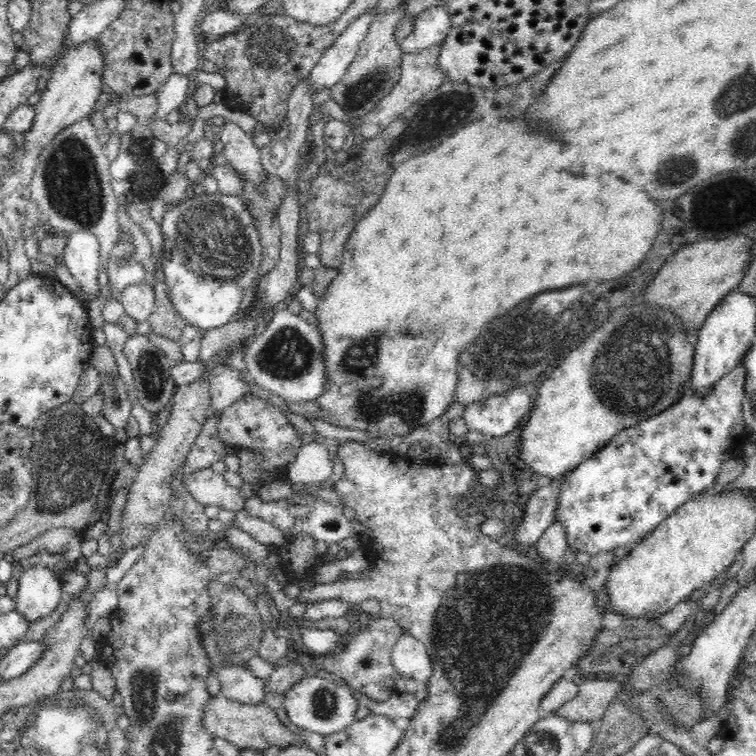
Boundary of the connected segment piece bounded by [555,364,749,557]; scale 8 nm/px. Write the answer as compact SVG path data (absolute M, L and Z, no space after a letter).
M743 364L732 368L712 385L705 397L696 395L692 387L688 386L674 406L648 418L646 422L621 430L590 458L563 475L555 520L563 524L568 547L576 553L588 553L590 557L628 547L650 534L690 498L698 496L704 490L710 490L716 484L722 464L735 457L749 440L743 418L746 375Z

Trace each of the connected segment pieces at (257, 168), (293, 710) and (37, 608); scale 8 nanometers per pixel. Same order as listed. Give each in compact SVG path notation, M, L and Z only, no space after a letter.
M226 120L222 128L217 131L224 144L223 153L227 162L239 176L250 179L263 190L266 172L261 163L261 152L254 140L236 122L229 120Z
M318 676L302 677L290 690L281 695L283 707L289 719L300 729L318 732L327 735L343 731L355 719L354 714L358 708L352 689L333 683L332 680Z
M35 564L23 570L18 579L18 591L15 599L15 609L28 619L28 624L41 618L48 618L60 604L62 583L56 578L56 572L42 564Z

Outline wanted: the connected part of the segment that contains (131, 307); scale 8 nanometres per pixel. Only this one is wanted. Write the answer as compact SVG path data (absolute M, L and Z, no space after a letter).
M148 280L132 284L123 290L119 302L124 305L126 315L137 324L144 323L154 312L156 304L154 286L149 284Z

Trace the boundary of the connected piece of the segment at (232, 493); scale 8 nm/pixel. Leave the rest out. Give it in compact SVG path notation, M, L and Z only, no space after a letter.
M211 467L189 474L184 483L191 497L204 506L218 506L235 512L245 508L245 498L239 489L228 485L224 475Z

